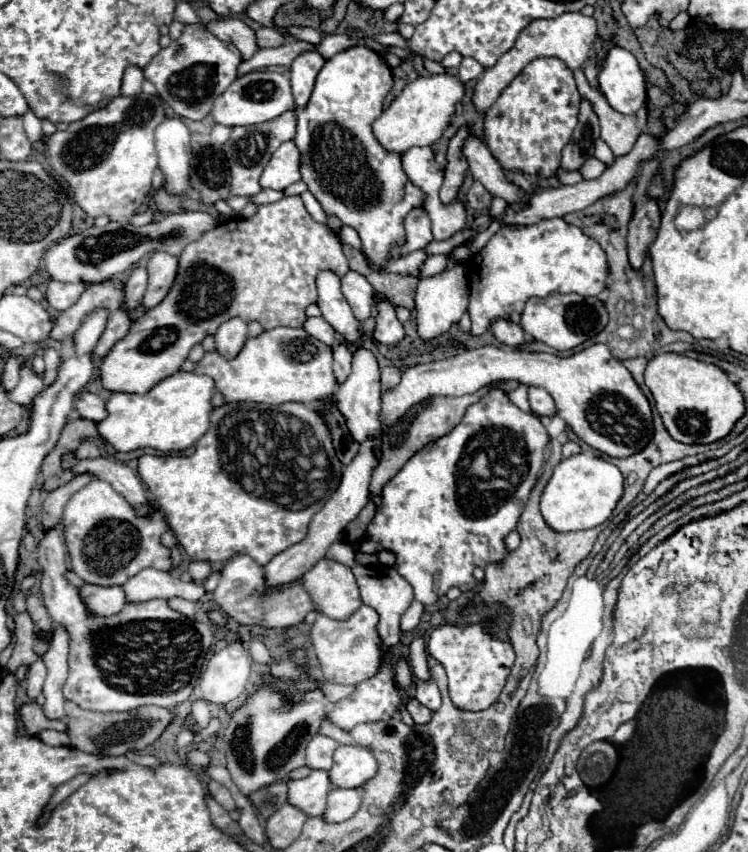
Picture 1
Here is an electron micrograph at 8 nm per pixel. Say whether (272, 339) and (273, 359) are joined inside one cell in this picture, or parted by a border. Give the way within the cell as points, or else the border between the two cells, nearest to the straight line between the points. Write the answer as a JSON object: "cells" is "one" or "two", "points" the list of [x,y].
{"cells":"one","points":[[268,349]]}

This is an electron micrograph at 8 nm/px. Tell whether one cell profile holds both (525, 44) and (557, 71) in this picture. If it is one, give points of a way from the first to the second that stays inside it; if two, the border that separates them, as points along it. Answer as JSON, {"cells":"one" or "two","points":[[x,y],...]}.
{"cells":"two","points":[[484,114],[495,103],[495,100],[499,98],[501,92],[525,69],[525,66],[528,66],[537,58],[559,58],[573,71]]}

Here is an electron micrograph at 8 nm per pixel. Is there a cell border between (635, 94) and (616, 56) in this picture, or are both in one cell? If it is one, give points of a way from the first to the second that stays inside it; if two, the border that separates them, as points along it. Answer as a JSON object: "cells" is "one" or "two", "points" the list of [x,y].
{"cells":"one","points":[[612,71]]}

